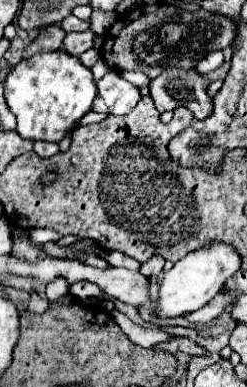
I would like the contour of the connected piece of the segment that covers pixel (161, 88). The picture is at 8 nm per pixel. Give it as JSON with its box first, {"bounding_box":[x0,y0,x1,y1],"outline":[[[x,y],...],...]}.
{"bounding_box":[149,62,229,120],"outline":[[[223,62],[213,74],[197,74],[195,69],[163,70],[155,80],[149,82],[149,92],[159,112],[175,110],[185,106],[192,111],[195,118],[203,120],[213,111],[212,98],[207,94],[207,86],[213,80],[225,80],[229,72],[229,62]]]}

